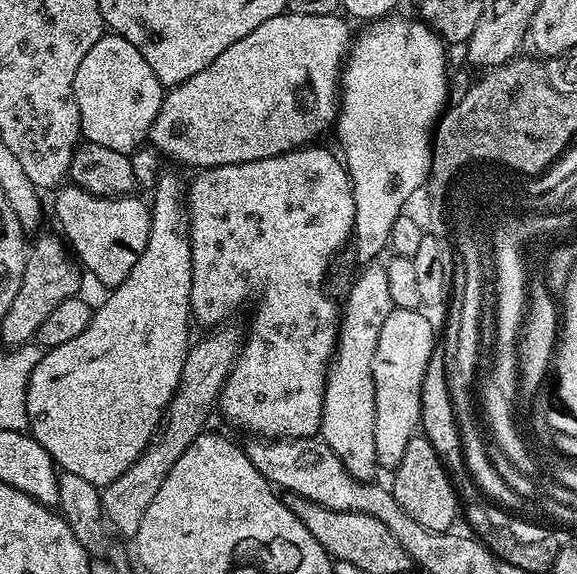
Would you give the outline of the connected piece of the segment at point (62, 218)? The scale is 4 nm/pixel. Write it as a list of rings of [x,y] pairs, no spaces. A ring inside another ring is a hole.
[[[64,185],[55,192],[56,195],[56,219],[64,230],[66,243],[74,252],[79,266],[85,272],[87,270],[104,289],[115,289],[119,283],[130,277],[130,269],[134,269],[134,261],[146,249],[146,241],[150,237],[150,221],[152,212],[149,204],[140,199],[132,199],[131,194],[113,197],[111,195],[95,195],[75,185]]]

